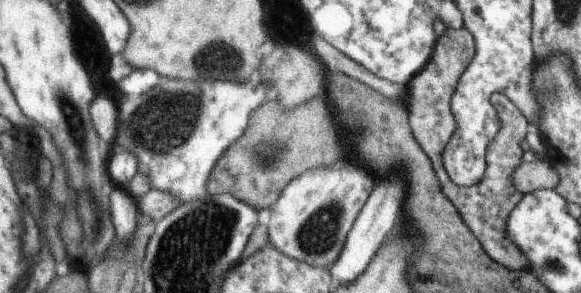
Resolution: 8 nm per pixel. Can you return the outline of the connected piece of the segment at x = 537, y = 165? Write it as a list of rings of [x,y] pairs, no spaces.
[[[547,159],[533,163],[524,161],[513,175],[515,187],[524,195],[538,189],[555,189],[558,186],[559,180],[559,174]]]

